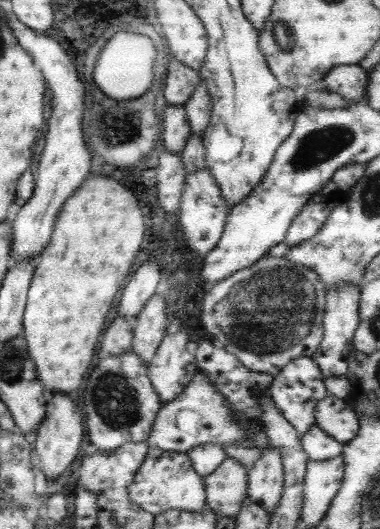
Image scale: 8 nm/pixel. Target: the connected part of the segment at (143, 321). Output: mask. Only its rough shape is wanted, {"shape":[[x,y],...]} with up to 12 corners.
{"shape":[[167,296],[134,317],[131,349],[150,363],[169,323]]}

